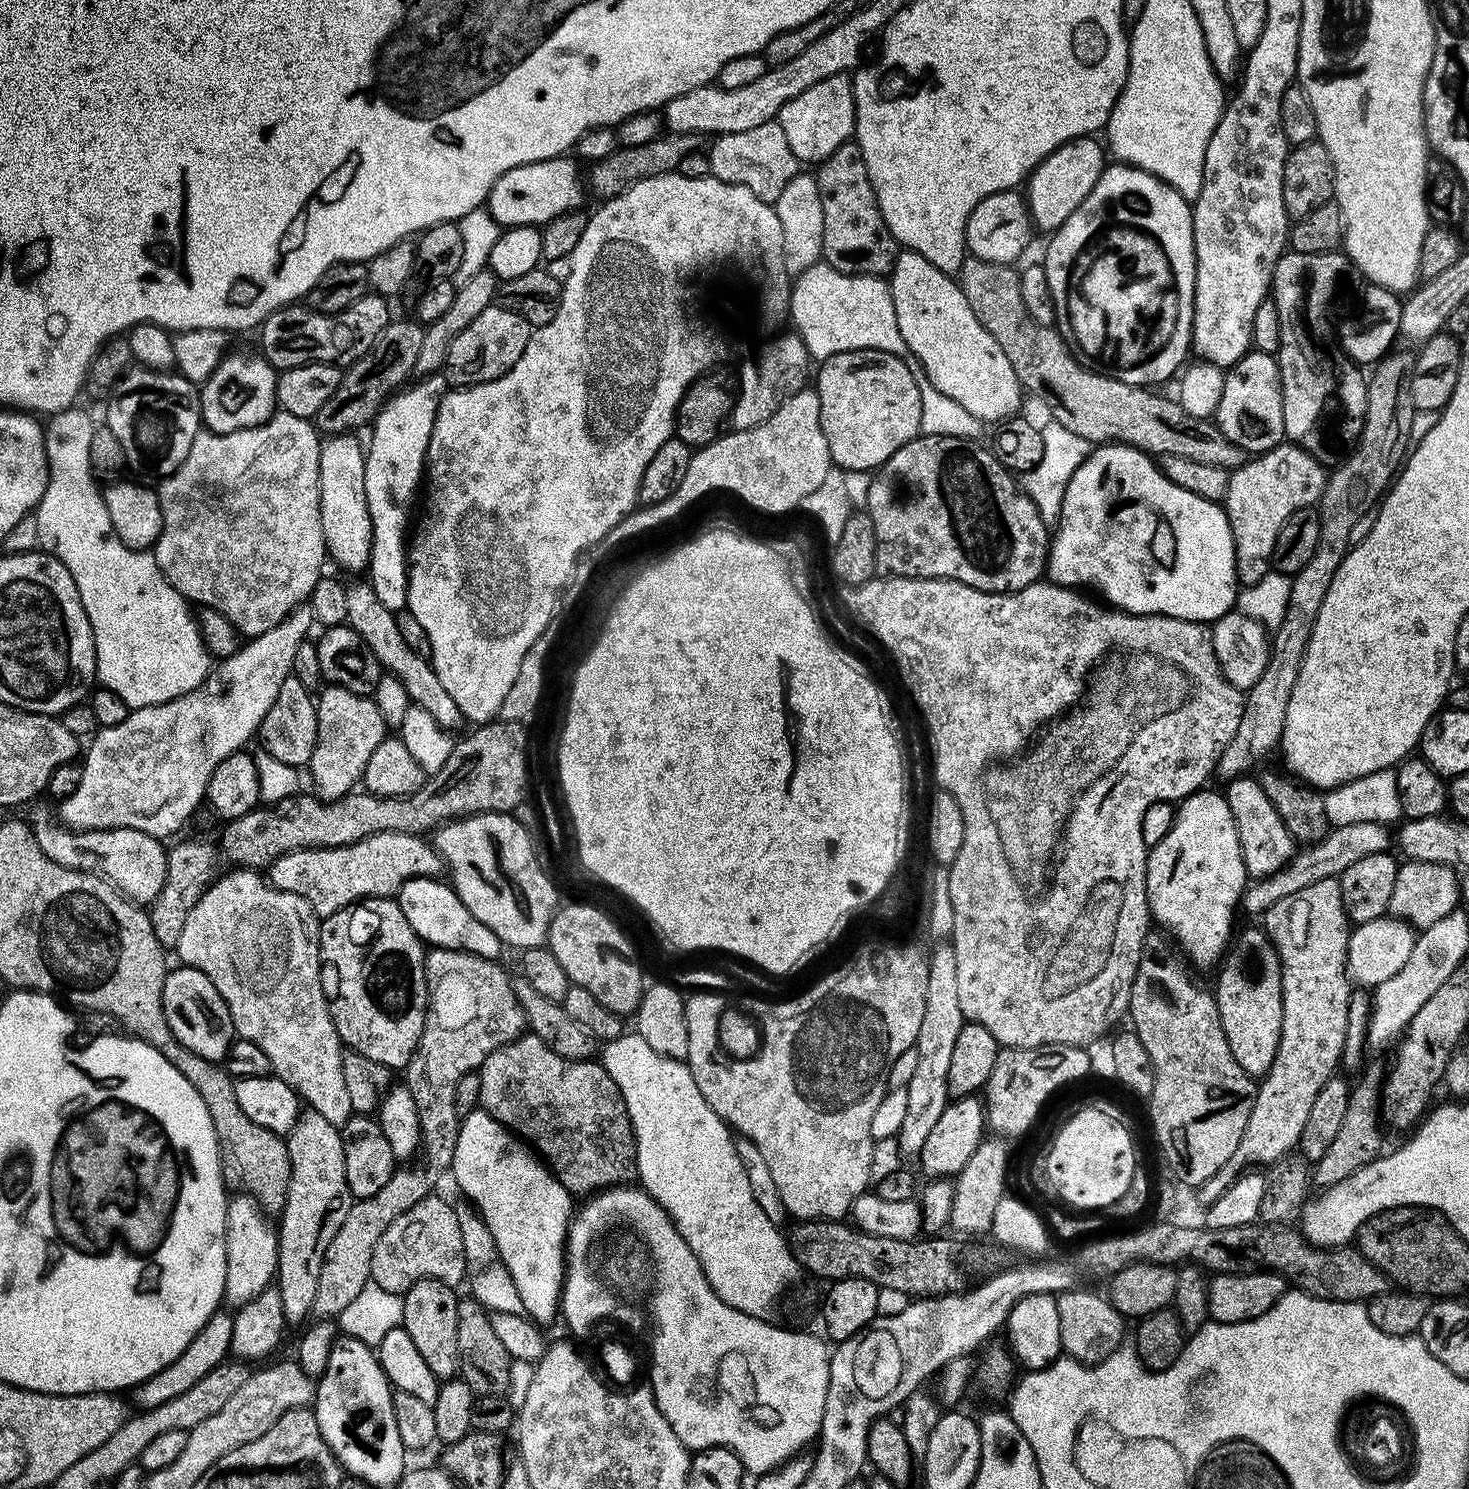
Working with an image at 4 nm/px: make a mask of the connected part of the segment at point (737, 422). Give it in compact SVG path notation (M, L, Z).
M788 330L785 336L775 336L767 341L769 344L753 360L746 361L740 368L740 393L735 393L730 417L731 427L735 431L741 432L766 422L778 406L782 406L782 402L794 398L794 394L801 392L809 383L810 357L802 338L792 330Z

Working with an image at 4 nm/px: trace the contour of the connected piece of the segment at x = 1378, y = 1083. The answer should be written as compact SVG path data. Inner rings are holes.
M1376 1064L1366 1068L1363 1069L1365 1072L1364 1077L1360 1080L1360 1085L1355 1085L1352 1088L1346 1108L1346 1118L1342 1121L1342 1127L1338 1129L1338 1135L1335 1136L1330 1150L1326 1150L1326 1154L1322 1154L1322 1158L1315 1161L1314 1184L1315 1187L1317 1184L1317 1189L1323 1190L1331 1188L1334 1184L1341 1184L1343 1180L1353 1176L1362 1166L1366 1166L1381 1155L1380 1089L1384 1083L1386 1072L1383 1067L1380 1069Z

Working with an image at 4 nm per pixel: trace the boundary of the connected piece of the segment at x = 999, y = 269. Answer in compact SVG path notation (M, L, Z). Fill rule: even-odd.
M969 255L960 267L958 283L966 302L970 302L970 310L974 310L974 318L982 322L990 338L994 338L994 342L1002 346L1002 354L1010 358L1010 366L1014 366L1014 374L1018 374L1021 389L1025 393L1033 392L1036 396L1044 392L1045 398L1048 399L1048 408L1052 411L1051 419L1066 426L1066 430L1073 434L1078 434L1078 438L1086 438L1089 445L1099 446L1109 442L1128 444L1157 457L1191 458L1193 462L1207 462L1210 466L1222 466L1229 470L1239 468L1245 463L1245 453L1238 446L1234 446L1234 442L1230 442L1230 438L1226 438L1226 434L1222 434L1222 430L1216 427L1211 419L1194 418L1186 414L1186 410L1182 410L1182 406L1173 397L1171 400L1168 396L1159 396L1156 393L1159 391L1115 380L1113 376L1106 376L1103 372L1081 363L1055 327L1047 328L1030 318L1022 302L1020 273L1013 265L986 262L982 258Z

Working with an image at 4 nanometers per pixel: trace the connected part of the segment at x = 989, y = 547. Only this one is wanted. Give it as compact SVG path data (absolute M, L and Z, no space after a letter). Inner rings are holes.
M919 435L915 440L906 442L871 477L868 484L868 504L866 511L874 522L876 535L876 570L880 576L905 576L906 578L938 578L939 580L957 580L966 586L974 586L983 592L1017 592L1026 586L1037 583L1045 575L1050 547L1050 528L1042 522L1038 506L1024 493L1017 477L1003 468L987 447L976 440L950 438L949 436Z

